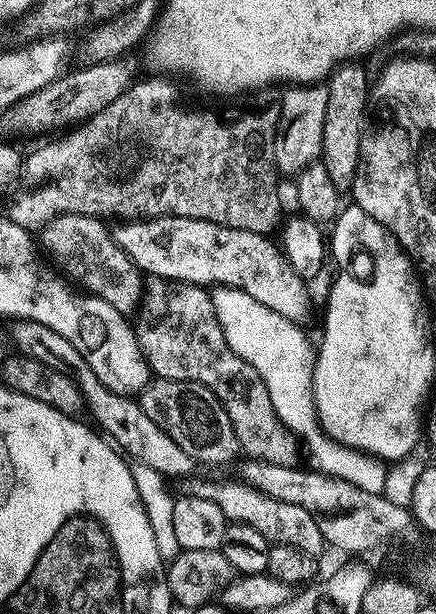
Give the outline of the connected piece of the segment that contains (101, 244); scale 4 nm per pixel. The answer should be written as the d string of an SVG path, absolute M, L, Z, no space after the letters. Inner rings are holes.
M78 213L56 215L38 232L38 244L43 255L73 285L81 284L76 286L85 293L97 296L102 302L114 306L114 310L125 314L137 311L142 294L142 273L132 263L132 259L117 247L109 229L101 219L94 216L80 216Z

